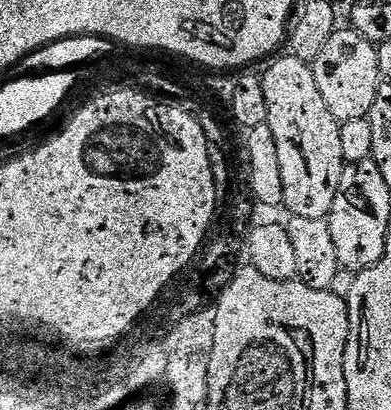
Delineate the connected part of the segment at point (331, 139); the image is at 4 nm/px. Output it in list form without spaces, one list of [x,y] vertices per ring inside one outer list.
[[[288,53],[282,55],[282,59],[272,60],[274,63],[263,72],[261,83],[269,110],[268,122],[273,125],[286,123],[293,127],[293,139],[297,142],[297,148],[286,146],[281,153],[281,166],[285,172],[283,207],[292,217],[323,219],[335,201],[339,181],[347,166],[339,142],[341,124],[331,117],[331,109],[327,109],[319,94],[312,66]]]

